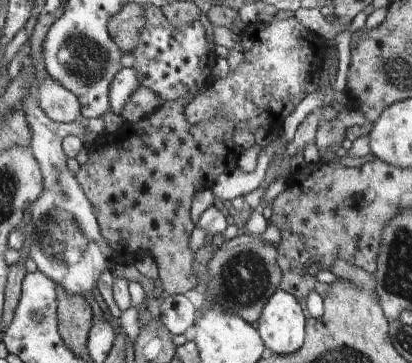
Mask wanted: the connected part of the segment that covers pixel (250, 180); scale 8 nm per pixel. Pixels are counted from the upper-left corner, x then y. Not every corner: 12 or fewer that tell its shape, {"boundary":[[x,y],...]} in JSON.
{"boundary":[[275,147],[262,148],[253,173],[236,168],[211,189],[214,198],[231,201],[265,181]]}

